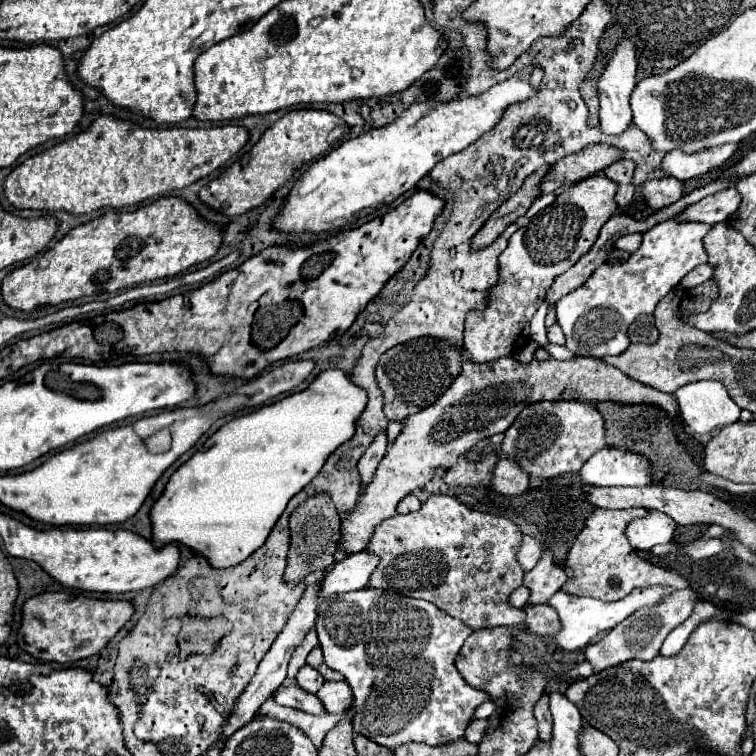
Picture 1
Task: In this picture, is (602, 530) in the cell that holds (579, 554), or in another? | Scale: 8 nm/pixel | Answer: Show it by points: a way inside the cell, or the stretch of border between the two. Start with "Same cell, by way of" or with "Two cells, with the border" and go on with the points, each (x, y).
Same cell, by way of (598, 547)

